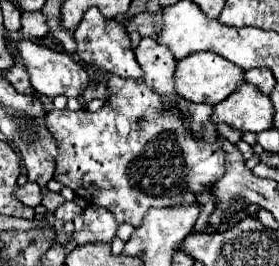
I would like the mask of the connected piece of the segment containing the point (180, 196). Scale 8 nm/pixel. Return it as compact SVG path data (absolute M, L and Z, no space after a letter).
M145 37L135 49L135 57L143 69L143 79L136 81L111 74L108 79L111 97L99 111L91 113L87 109L53 109L47 113L47 127L59 145L55 179L71 187L75 195L83 197L89 205L109 209L119 223L131 223L133 227L139 227L147 215L147 209L195 205L197 195L209 191L215 181L223 177L227 153L221 141L203 141L203 137L195 137L191 129L187 129L187 117L183 117L179 109L165 109L163 97L167 93L181 99L175 93L177 61L171 51L155 39Z

